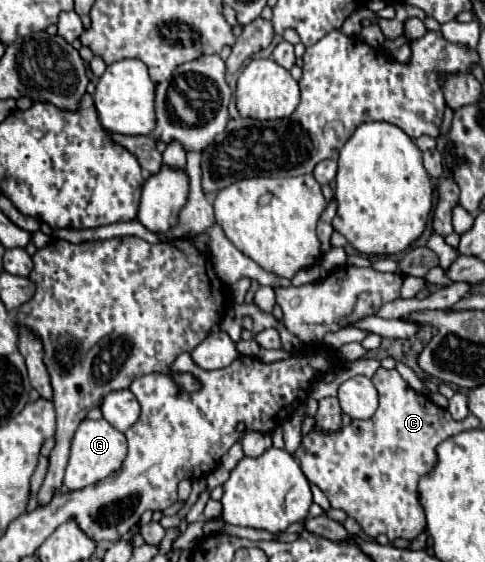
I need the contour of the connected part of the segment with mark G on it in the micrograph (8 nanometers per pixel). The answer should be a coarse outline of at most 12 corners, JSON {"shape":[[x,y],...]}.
{"shape":[[85,419],[71,441],[63,485],[93,485],[121,467],[127,439]]}

